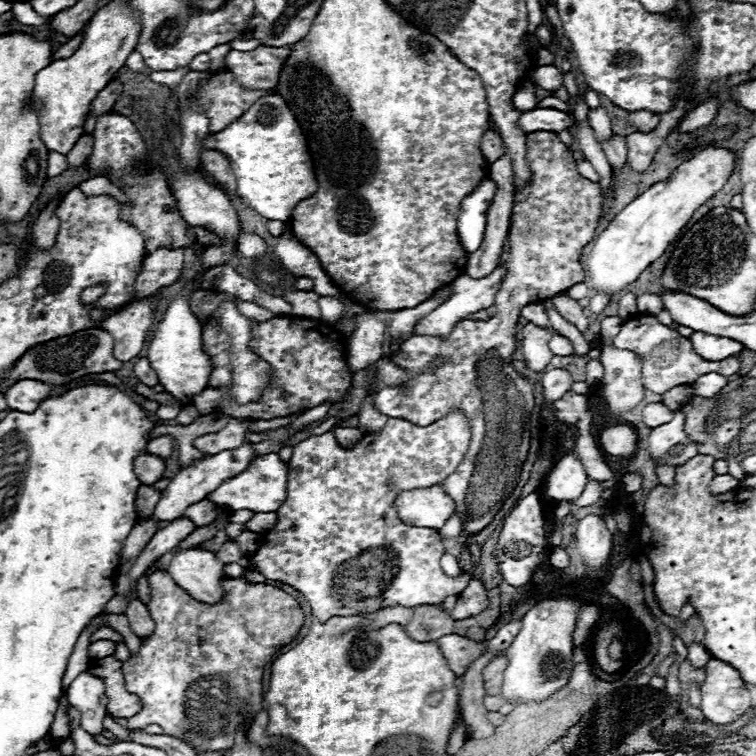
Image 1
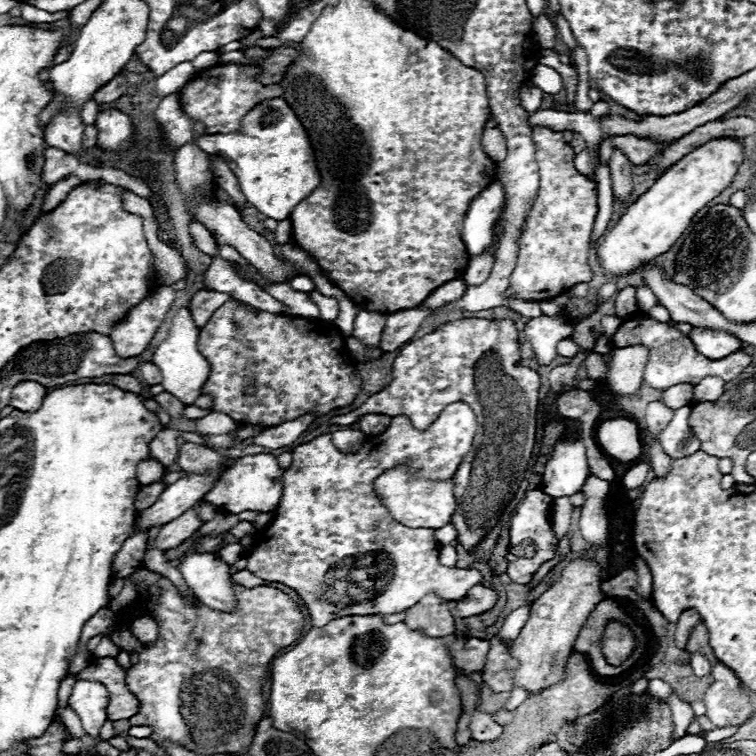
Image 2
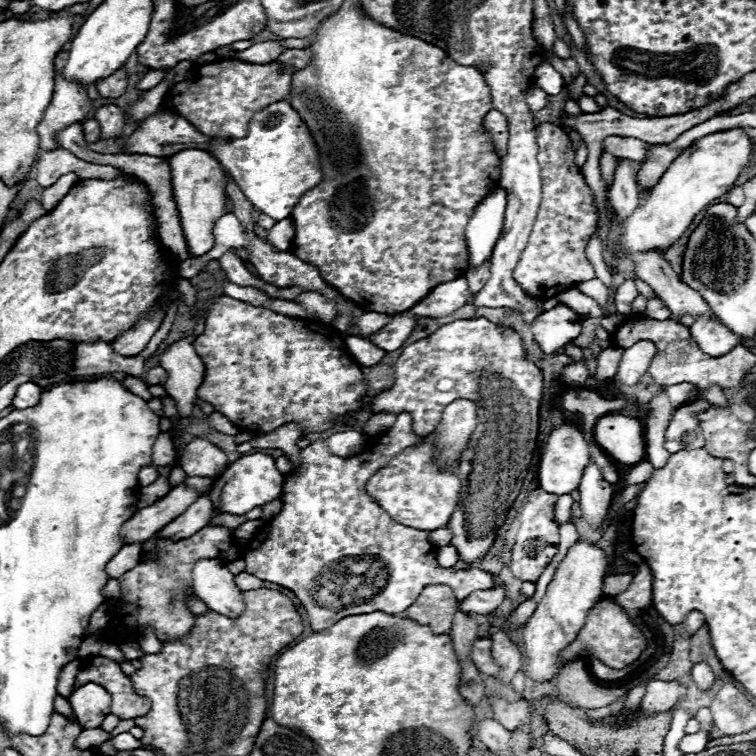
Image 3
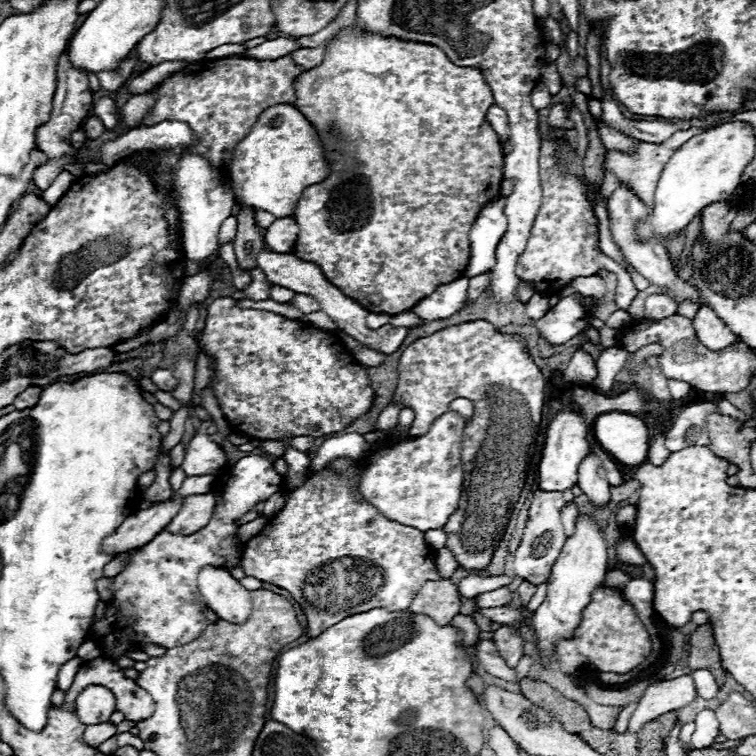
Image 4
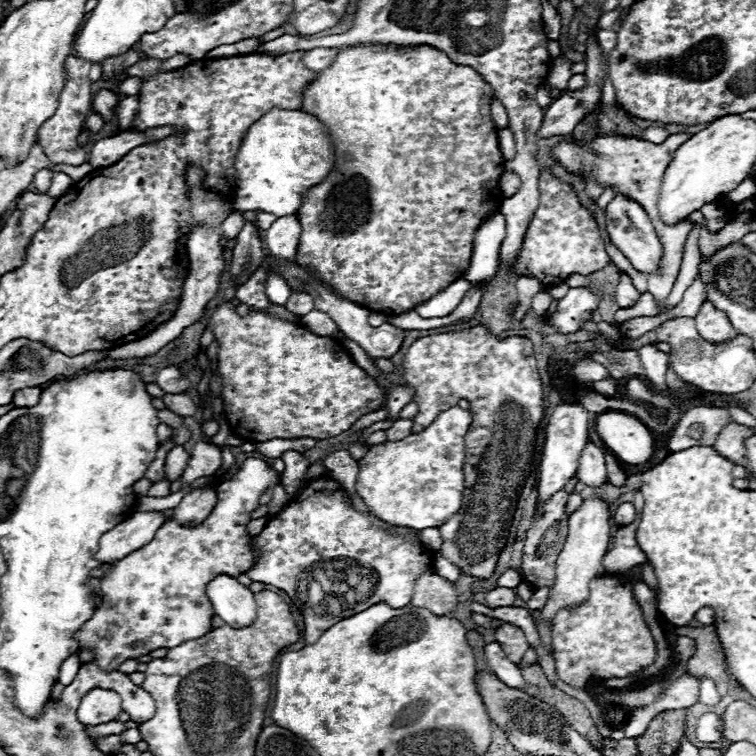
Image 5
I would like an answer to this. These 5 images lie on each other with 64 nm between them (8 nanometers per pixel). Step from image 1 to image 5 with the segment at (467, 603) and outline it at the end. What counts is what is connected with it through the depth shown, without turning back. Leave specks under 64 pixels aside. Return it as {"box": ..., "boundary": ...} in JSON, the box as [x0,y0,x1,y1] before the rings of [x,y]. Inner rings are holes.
{"box":[484,588,516,608],"boundary":[[[494,588],[486,594],[484,598],[486,606],[490,608],[498,608],[498,606],[514,606],[516,600],[516,592],[512,588]]]}

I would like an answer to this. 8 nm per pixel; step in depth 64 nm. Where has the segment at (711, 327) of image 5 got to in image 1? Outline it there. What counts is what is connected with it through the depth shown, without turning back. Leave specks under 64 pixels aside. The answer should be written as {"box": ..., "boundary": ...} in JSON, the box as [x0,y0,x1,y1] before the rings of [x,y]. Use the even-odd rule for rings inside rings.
{"box":[690,332,744,362],"boundary":[[[694,332],[690,336],[690,340],[692,340],[696,354],[700,354],[704,360],[712,360],[712,362],[736,356],[744,348],[740,342],[734,342],[730,338],[718,338],[718,336],[712,336],[712,334]]]}

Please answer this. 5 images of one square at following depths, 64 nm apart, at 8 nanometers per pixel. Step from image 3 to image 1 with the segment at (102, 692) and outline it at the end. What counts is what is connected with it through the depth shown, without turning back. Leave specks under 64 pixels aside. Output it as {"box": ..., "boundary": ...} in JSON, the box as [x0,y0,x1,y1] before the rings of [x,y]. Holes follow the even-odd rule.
{"box":[68,670,108,734],"boundary":[[[88,670],[80,672],[68,688],[68,702],[80,710],[82,728],[88,734],[100,734],[104,730],[102,718],[106,714],[108,698],[102,678],[90,674]]]}

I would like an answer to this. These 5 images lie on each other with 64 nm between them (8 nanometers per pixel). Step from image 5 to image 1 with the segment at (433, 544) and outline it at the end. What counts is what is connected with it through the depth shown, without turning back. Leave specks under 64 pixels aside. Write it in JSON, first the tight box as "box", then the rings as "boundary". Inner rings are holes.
{"box":[438,512,462,536],"boundary":[[[454,512],[450,518],[448,518],[448,522],[438,530],[440,532],[440,536],[458,536],[460,532],[462,532],[462,522],[460,522],[460,514],[458,512]]]}

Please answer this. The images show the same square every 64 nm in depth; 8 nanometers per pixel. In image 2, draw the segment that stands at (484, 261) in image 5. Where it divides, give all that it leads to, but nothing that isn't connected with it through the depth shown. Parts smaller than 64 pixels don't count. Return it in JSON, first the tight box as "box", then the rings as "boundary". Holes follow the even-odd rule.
{"box":[462,180,504,256],"boundary":[[[498,180],[490,182],[470,204],[462,222],[462,242],[470,256],[480,254],[492,240],[492,224],[504,204],[504,188]]]}

